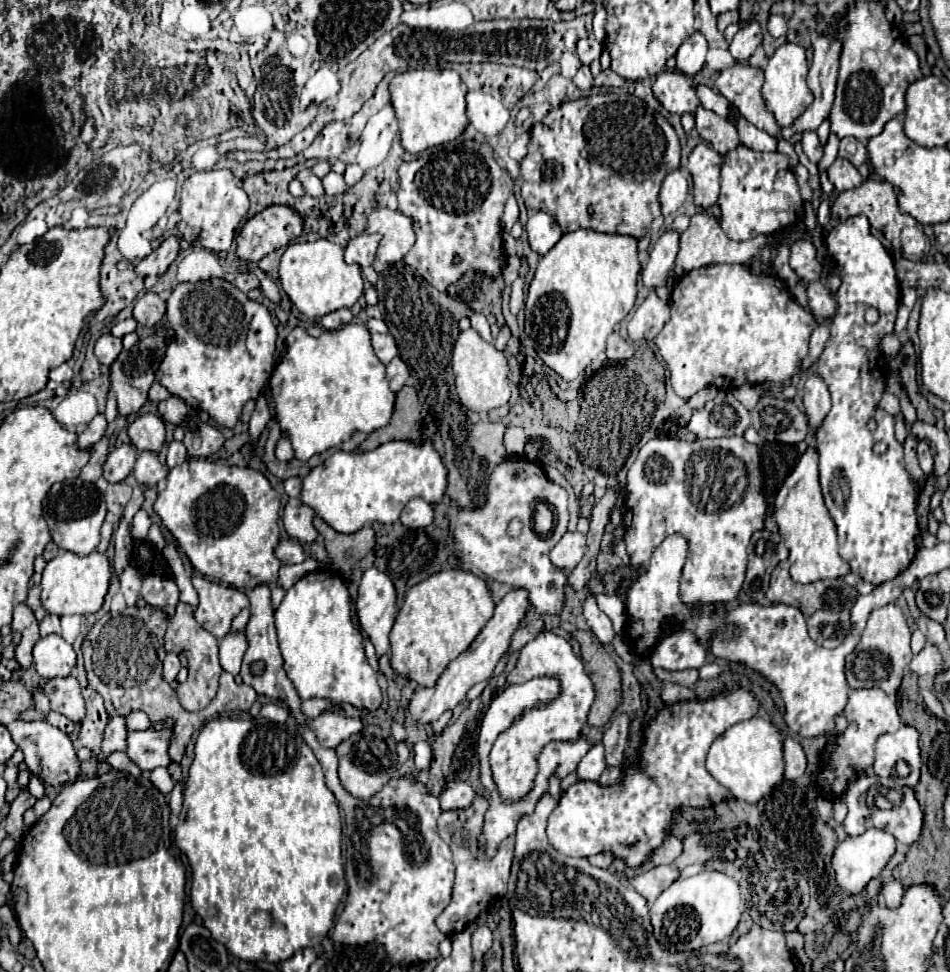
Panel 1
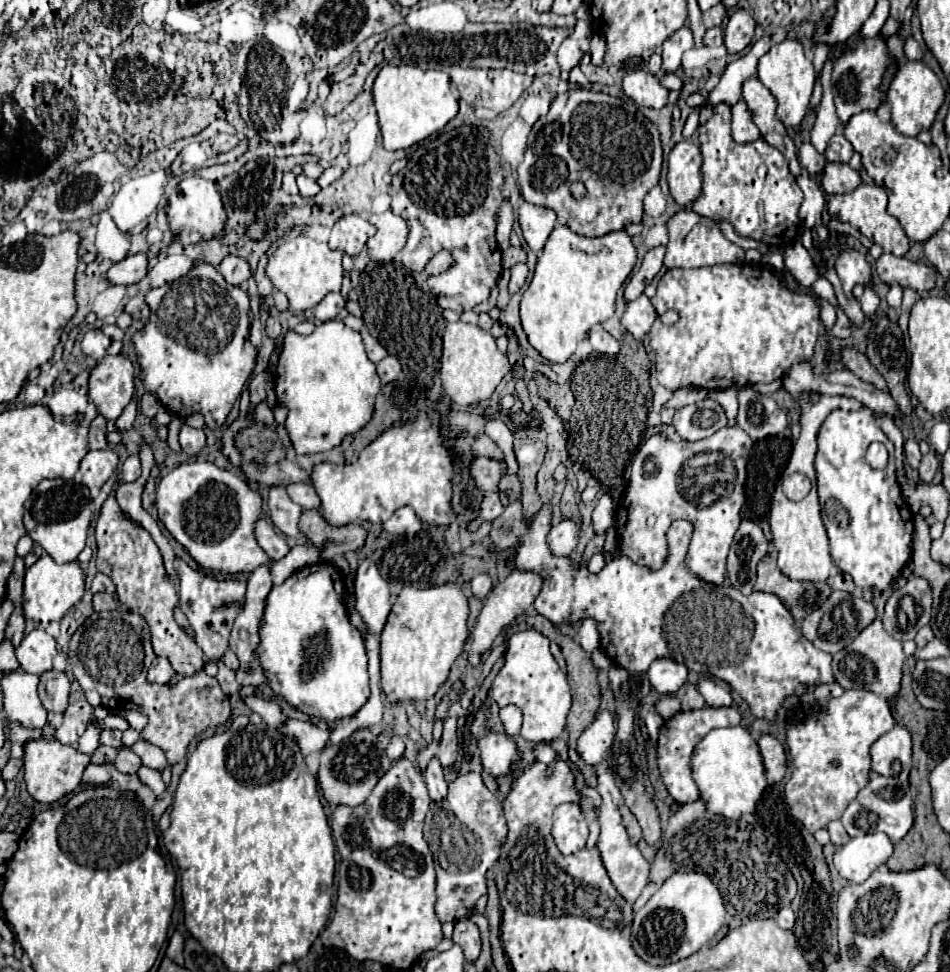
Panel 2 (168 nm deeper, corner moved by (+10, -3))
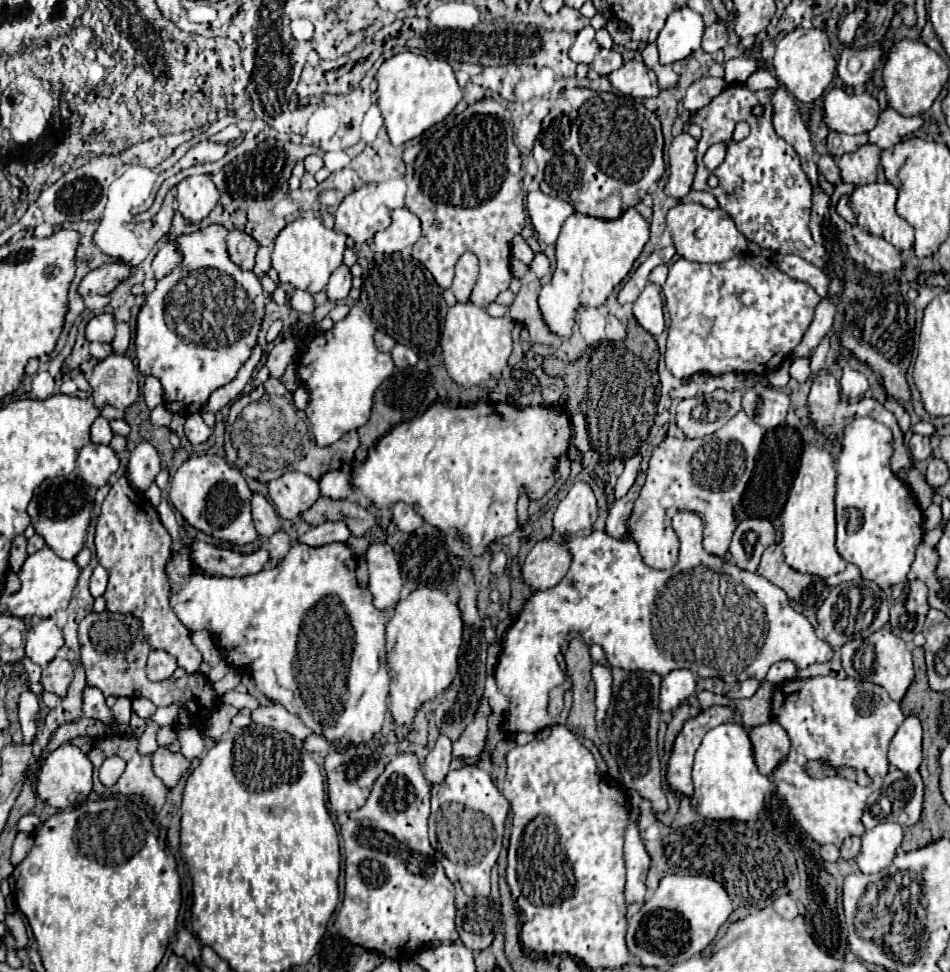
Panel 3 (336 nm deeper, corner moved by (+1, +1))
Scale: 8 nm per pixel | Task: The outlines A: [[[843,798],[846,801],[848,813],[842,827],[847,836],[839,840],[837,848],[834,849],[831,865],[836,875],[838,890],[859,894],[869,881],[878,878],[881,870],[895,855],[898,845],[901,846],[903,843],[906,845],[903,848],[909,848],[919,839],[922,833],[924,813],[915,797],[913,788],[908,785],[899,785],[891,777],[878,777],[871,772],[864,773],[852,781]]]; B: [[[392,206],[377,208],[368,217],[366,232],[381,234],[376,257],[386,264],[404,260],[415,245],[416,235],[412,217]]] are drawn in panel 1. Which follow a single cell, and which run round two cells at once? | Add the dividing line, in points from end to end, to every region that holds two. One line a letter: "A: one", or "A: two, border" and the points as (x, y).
A: two, border (847, 835), (858, 835), (871, 827), (881, 828), (894, 838), (897, 845)
B: one

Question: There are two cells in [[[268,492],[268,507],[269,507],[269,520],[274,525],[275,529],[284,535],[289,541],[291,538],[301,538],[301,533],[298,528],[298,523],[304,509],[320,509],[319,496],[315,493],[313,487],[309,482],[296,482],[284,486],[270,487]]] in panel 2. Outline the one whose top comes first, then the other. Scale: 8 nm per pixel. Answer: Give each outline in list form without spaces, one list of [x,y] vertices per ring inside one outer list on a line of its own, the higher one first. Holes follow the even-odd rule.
[[[296,482],[286,486],[287,495],[302,509],[320,509],[319,496],[309,482]]]
[[[275,486],[270,487],[268,492],[269,520],[275,529],[284,535],[289,541],[291,538],[301,538],[298,523],[303,513],[299,504],[291,500],[287,495],[286,487]]]

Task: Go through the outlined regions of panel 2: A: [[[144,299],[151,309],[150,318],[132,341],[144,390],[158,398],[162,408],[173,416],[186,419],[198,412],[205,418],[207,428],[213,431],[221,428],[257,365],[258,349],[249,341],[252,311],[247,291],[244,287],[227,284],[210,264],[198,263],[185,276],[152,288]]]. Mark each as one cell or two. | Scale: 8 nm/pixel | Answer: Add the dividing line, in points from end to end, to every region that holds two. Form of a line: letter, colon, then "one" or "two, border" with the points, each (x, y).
A: one

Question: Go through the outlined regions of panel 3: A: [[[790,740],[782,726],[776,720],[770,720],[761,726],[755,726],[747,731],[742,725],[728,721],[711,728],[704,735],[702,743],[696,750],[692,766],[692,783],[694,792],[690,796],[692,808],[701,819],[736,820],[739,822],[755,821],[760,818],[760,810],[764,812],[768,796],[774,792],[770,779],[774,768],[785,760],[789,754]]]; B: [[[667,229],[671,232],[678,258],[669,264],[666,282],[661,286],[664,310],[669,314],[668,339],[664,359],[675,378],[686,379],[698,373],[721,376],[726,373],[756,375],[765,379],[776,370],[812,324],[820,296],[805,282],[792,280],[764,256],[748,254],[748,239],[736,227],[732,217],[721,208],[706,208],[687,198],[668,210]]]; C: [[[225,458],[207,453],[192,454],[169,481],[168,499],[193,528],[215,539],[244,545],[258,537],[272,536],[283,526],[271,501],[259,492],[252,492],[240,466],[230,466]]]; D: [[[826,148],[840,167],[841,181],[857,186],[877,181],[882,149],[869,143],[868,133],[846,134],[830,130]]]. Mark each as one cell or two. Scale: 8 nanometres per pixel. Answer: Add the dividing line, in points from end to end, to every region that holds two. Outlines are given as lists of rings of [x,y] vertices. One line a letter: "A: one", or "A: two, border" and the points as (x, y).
A: two, border (749, 731), (748, 736), (753, 751), (754, 763), (757, 769), (769, 778)
B: two, border (746, 252), (734, 255), (723, 261), (715, 262), (692, 261), (681, 257)
C: two, border (253, 492), (249, 499), (250, 513), (255, 531), (259, 535)
D: two, border (868, 143), (860, 145), (854, 151), (844, 153), (836, 160)

